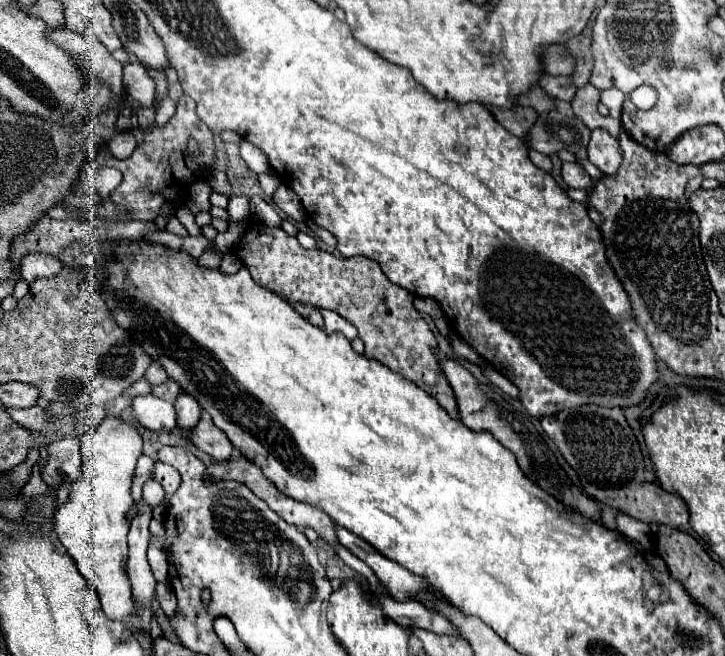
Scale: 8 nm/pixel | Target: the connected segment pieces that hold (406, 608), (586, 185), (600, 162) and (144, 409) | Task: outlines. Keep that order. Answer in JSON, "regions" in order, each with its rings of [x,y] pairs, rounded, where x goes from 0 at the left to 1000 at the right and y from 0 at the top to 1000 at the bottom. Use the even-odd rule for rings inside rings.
{"regions":[[[[519,907],[519,910],[521,910],[521,919],[530,925],[530,938],[543,944],[549,953],[582,956],[582,959],[593,959],[599,965],[632,968],[629,959],[623,959],[623,953],[618,950],[618,944],[612,944],[604,934],[590,931],[577,916],[541,916],[538,910],[527,910],[527,907]]],[[[778,248],[775,252],[775,270],[778,270],[778,279],[789,288],[819,288],[822,276],[806,261],[806,255],[800,248]]],[[[819,197],[811,221],[811,242],[833,264],[847,267],[858,248],[858,227],[850,209],[836,197]]],[[[210,599],[199,602],[199,605],[188,605],[182,614],[182,623],[185,623],[188,645],[193,645],[204,654],[237,657],[243,651],[240,617],[212,605]]]]}

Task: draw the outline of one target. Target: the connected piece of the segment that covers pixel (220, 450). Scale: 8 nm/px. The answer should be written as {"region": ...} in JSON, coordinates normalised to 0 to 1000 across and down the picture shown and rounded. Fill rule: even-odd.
{"region":[[[281,627],[276,630],[276,642],[270,645],[270,654],[262,657],[262,669],[273,684],[284,688],[298,703],[314,703],[317,691],[323,684],[312,666],[312,660],[306,654],[301,654],[292,645],[292,636],[287,636],[287,630],[281,630]]]}

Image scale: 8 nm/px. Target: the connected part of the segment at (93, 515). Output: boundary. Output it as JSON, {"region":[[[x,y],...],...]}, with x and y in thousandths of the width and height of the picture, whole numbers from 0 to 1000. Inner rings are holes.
{"region":[[[143,636],[141,645],[110,672],[113,721],[97,736],[94,764],[86,767],[74,785],[74,809],[83,828],[105,855],[108,870],[132,895],[141,913],[146,941],[177,947],[185,938],[182,901],[174,873],[174,816],[179,794],[174,782],[185,770],[179,742],[185,712],[196,694],[196,663],[190,651],[166,636]]]}

